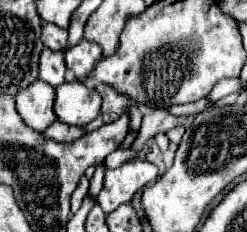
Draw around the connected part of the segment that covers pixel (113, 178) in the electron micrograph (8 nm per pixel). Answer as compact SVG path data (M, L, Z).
M139 157L123 163L117 169L107 169L103 189L97 195L97 203L105 213L111 213L119 205L129 203L131 197L141 187L145 187L155 179L157 179L157 167L153 163L141 161Z

